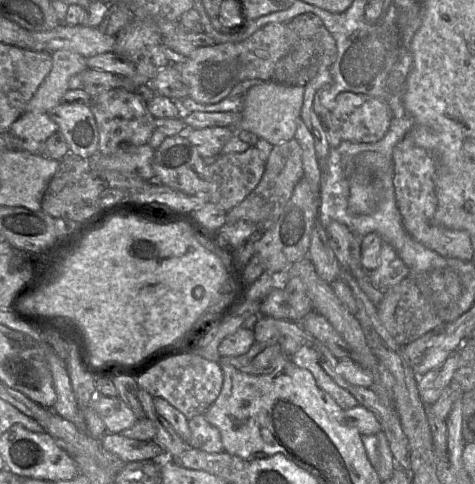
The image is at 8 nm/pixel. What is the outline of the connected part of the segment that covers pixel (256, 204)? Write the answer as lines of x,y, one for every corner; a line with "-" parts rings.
295,139
273,146
259,184
245,200
226,213
226,224
245,221
254,224
258,232
268,229
282,213
295,185
303,178
301,155
301,148

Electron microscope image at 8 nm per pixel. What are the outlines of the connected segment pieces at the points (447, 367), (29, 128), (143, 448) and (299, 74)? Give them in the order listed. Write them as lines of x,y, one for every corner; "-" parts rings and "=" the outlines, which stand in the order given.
459,351
449,356
441,365
418,378
417,388
426,406
435,403
450,383
459,362
=
25,111
10,127
13,148
43,155
46,140
56,131
58,125
47,112
=
107,433
101,438
103,448
119,457
124,463
152,460
163,453
154,441
140,441
115,433
=
313,13
301,14
285,24
289,30
290,50
277,62
271,81
304,87
318,73
331,68
337,57
336,41
321,19

